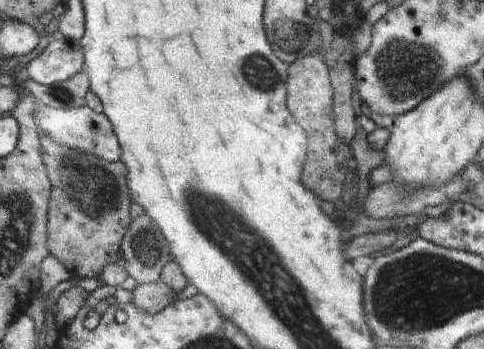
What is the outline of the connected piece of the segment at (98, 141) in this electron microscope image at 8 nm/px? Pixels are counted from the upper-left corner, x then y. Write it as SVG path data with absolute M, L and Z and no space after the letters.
M38 103L36 118L40 132L56 144L66 146L70 150L80 150L106 162L120 161L119 142L110 120L103 113L93 112L86 105L72 109L54 109Z

